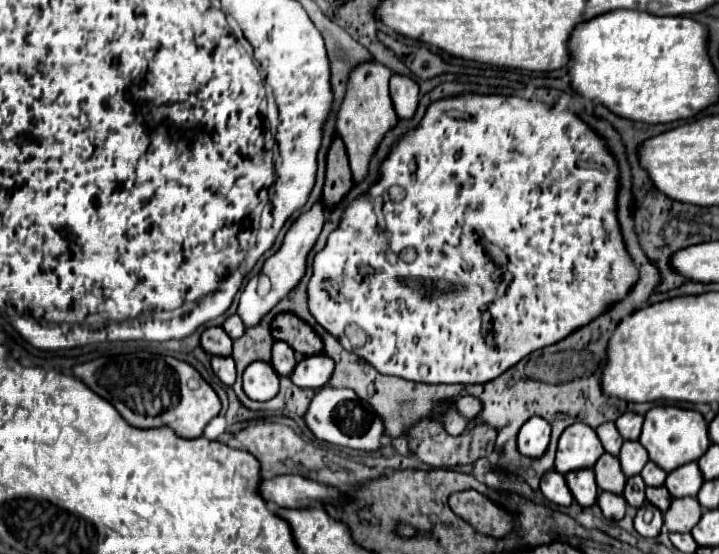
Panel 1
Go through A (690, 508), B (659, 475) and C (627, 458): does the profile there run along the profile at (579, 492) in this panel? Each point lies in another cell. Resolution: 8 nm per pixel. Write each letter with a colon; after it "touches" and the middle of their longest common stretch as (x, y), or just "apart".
A: apart
B: apart
C: apart

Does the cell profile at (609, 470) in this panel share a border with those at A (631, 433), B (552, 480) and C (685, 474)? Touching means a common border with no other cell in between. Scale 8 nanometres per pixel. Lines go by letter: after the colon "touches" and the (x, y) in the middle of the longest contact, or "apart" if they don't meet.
A: apart
B: apart
C: apart

